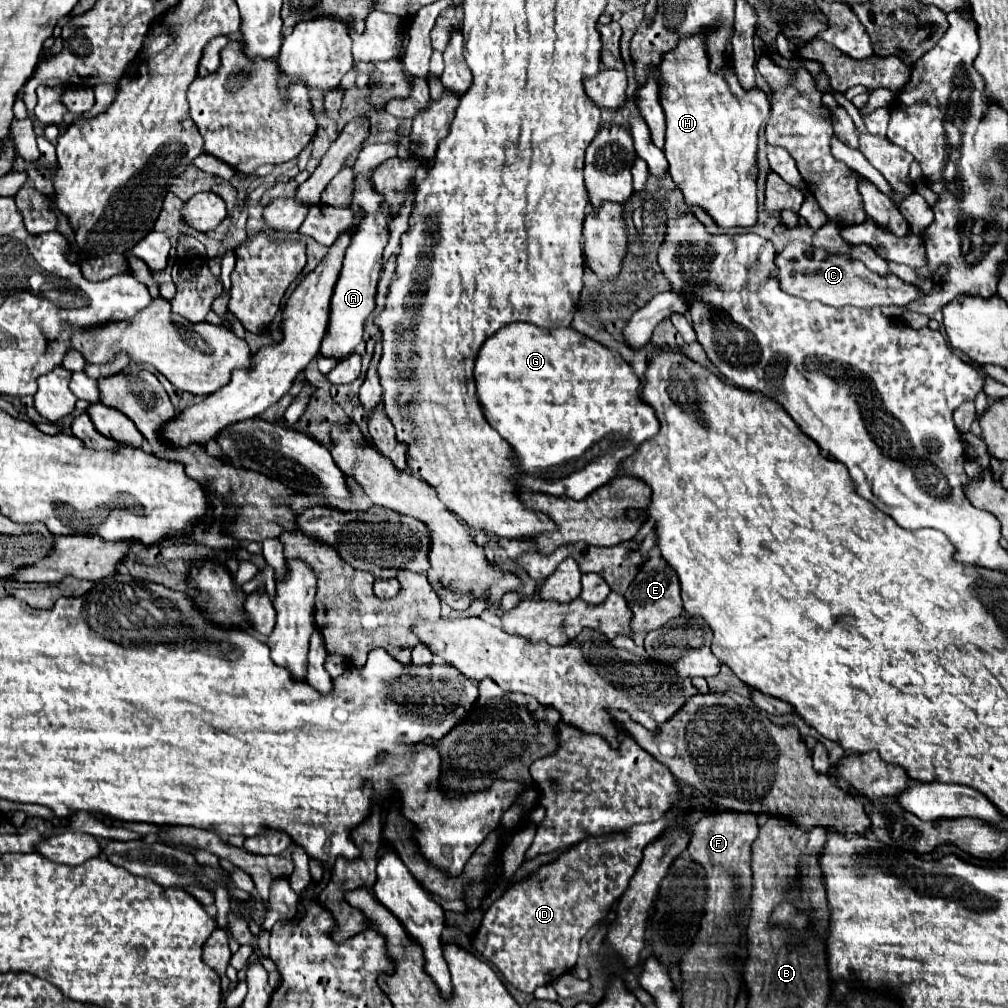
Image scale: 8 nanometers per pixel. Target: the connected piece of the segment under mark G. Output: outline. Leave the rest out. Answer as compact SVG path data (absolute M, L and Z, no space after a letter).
M525 323L507 325L503 331L489 337L485 341L485 345L481 347L481 351L475 359L475 383L477 383L477 395L483 405L485 419L519 455L521 469L523 469L523 477L519 479L519 485L523 491L539 491L539 493L547 493L547 495L555 495L555 497L565 495L575 501L585 499L589 493L593 493L595 489L599 489L601 485L605 485L613 477L617 477L621 471L621 463L627 457L631 457L633 453L637 453L637 449L641 447L643 441L657 435L657 417L655 417L653 409L649 409L649 405L645 405L645 401L641 401L641 393L639 393L641 383L639 383L639 377L635 375L635 371L631 369L631 365L625 363L625 359L617 351L607 349L599 341L595 341L571 327L543 329L543 327L535 327L535 325L525 325Z

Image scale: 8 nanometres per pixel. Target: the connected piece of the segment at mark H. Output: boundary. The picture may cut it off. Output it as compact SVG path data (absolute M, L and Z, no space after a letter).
M705 33L679 39L679 47L663 55L661 61L663 85L659 89L661 107L667 117L665 155L669 173L677 189L683 193L687 205L703 207L719 227L751 227L757 223L757 133L769 115L769 99L763 91L745 91L731 63L719 73L709 71L709 57L705 53Z

